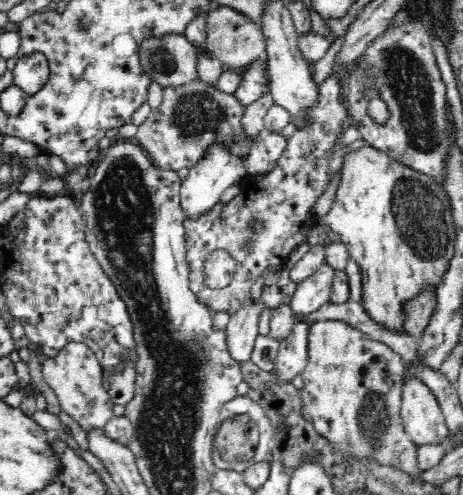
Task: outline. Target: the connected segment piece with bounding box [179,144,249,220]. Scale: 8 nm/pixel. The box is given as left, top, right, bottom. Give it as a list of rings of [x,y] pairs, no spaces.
[[[219,144],[212,146],[206,157],[189,169],[188,176],[181,182],[179,199],[185,220],[198,220],[206,216],[214,206],[220,204],[220,196],[224,194],[226,188],[230,188],[232,184],[240,184],[248,175],[244,160],[231,156],[225,146],[219,146]]]

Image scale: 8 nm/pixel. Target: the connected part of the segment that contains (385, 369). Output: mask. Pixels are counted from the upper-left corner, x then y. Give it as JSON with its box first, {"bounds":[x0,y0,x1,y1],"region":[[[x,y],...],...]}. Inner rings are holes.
{"bounds":[300,320,418,476],"region":[[[322,320],[310,328],[308,357],[307,366],[301,373],[304,386],[300,393],[303,415],[311,422],[315,432],[325,438],[348,465],[364,461],[380,467],[392,467],[410,476],[417,473],[418,445],[410,439],[402,424],[402,385],[407,371],[400,355],[388,346],[371,340],[347,322]]]}

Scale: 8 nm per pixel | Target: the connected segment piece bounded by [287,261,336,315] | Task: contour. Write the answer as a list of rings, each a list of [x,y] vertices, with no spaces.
[[[324,261],[314,274],[300,282],[290,300],[287,300],[294,314],[308,315],[328,303],[334,278],[336,278],[336,269]]]

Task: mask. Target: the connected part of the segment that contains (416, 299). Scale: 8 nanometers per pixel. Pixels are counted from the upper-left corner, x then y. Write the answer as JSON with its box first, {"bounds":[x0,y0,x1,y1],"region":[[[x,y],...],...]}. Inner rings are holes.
{"bounds":[399,285,438,342],"region":[[[422,285],[421,289],[409,299],[406,299],[399,308],[402,330],[406,335],[416,337],[419,342],[422,335],[429,328],[432,316],[438,308],[436,285]]]}

